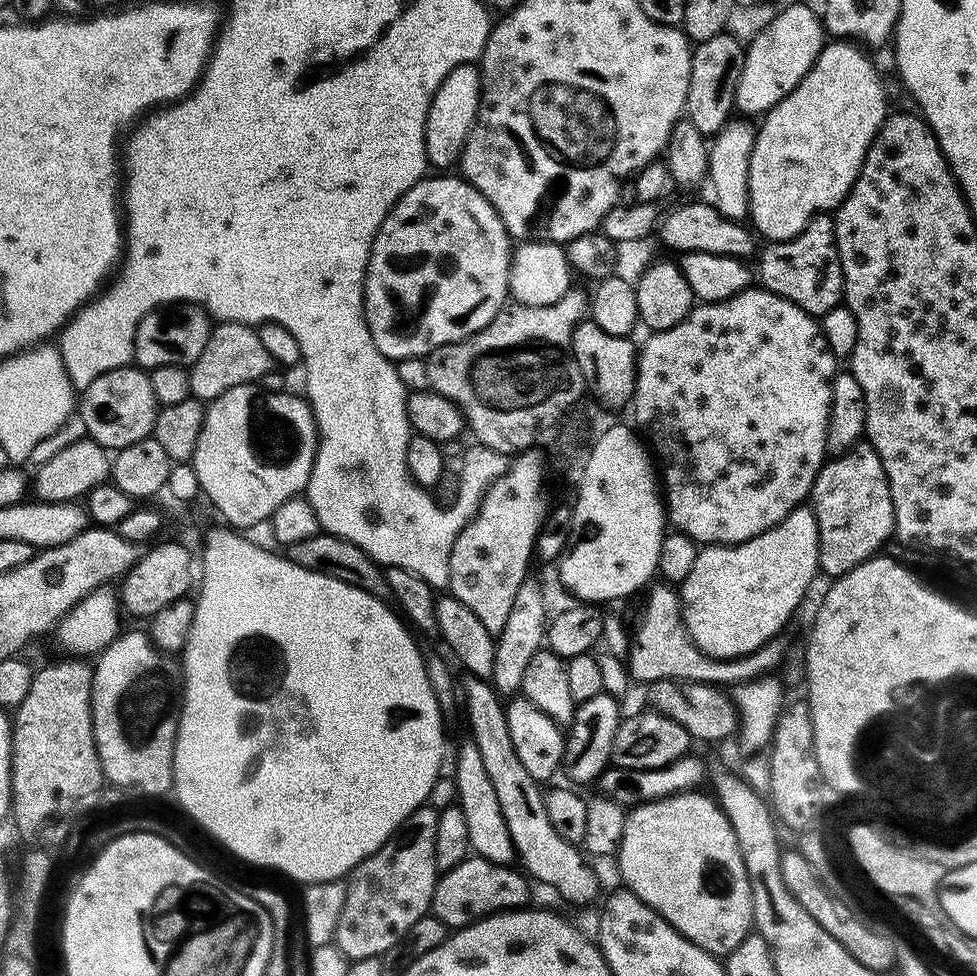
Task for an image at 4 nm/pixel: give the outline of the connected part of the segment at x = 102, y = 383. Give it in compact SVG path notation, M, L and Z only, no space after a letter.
M129 366L110 370L102 378L94 378L88 388L83 389L78 400L78 413L85 422L87 439L98 442L109 450L119 450L139 440L149 439L156 421L158 403L151 378L145 369Z

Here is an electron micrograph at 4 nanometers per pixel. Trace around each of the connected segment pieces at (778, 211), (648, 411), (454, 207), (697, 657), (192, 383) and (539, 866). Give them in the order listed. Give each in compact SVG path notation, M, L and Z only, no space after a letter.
M844 38L825 43L814 66L804 75L802 82L798 82L796 89L763 113L761 120L764 121L756 128L756 141L750 154L748 210L751 227L761 237L764 235L765 241L794 238L814 217L839 208L860 177L860 167L872 139L890 112L888 100L884 97L884 84L867 54L863 47Z
M749 286L726 300L719 300L717 304L697 303L685 320L661 332L652 332L649 337L644 348L642 344L639 349L636 361L634 409L636 420L640 423L639 431L654 449L655 459L662 469L667 523L700 546L741 544L778 526L795 508L801 507L811 497L814 482L829 455L828 423L832 413L832 383L838 371L838 358L828 349L819 319L763 286Z
M432 175L419 180L414 186L410 186L410 190L406 190L406 194L402 194L402 198L398 198L398 202L386 214L386 218L372 243L372 253L368 259L368 272L364 276L364 317L368 323L368 329L374 338L374 346L378 346L378 350L383 356L388 357L393 362L424 358L438 346L449 344L455 340L465 340L467 336L472 336L478 330L486 327L500 312L501 308L505 307L510 296L508 276L512 273L514 244L508 235L502 218L496 213L494 206L490 206L490 202L486 202L486 198L482 198L482 194L476 187L459 175Z
M671 583L660 585L648 596L644 604L644 613L640 616L640 625L636 636L631 637L626 653L628 672L644 686L656 680L683 680L694 684L715 684L717 686L735 686L757 680L759 676L775 673L783 663L785 641L777 638L766 642L748 656L739 656L736 660L716 660L707 656L688 636L684 627L680 593Z
M220 322L213 327L206 350L198 354L198 362L187 369L189 390L195 399L211 402L234 386L256 384L273 368L274 361L266 351L266 346L262 346L262 338L255 327Z
M471 674L465 675L462 680L462 706L464 704L468 714L468 726L472 730L470 740L476 744L482 756L483 765L490 776L490 783L494 786L495 793L498 794L498 803L501 807L502 818L505 819L509 828L510 838L513 840L515 855L522 865L523 871L527 873L533 881L541 880L548 888L553 888L564 900L569 900L572 904L588 904L600 892L600 880L596 877L596 872L587 864L585 853L577 845L570 843L554 826L548 817L548 811L544 805L545 793L540 792L541 785L534 778L530 778L530 773L526 766L522 766L522 761L518 759L518 754L514 751L514 738L510 738L510 726L506 726L505 701L501 699L495 688L487 679Z

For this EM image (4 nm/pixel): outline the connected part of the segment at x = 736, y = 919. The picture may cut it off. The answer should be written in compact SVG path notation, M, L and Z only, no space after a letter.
M700 790L683 792L677 796L667 796L649 804L637 804L635 808L625 815L618 861L620 860L620 876L624 879L621 880L623 887L629 888L639 900L646 902L646 906L650 906L656 912L659 912L669 926L679 930L687 940L694 942L694 946L706 950L714 957L724 958L727 957L729 952L733 952L753 931L752 883L748 877L746 862L742 862L742 850L738 850L738 838L734 838L734 830L726 818L726 814L711 795L703 796L702 793L703 791Z

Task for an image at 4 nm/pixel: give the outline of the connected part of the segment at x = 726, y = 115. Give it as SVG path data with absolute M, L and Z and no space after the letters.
M729 34L699 41L692 49L692 73L688 87L686 118L707 138L724 129L734 112L736 87L744 65L745 45Z

